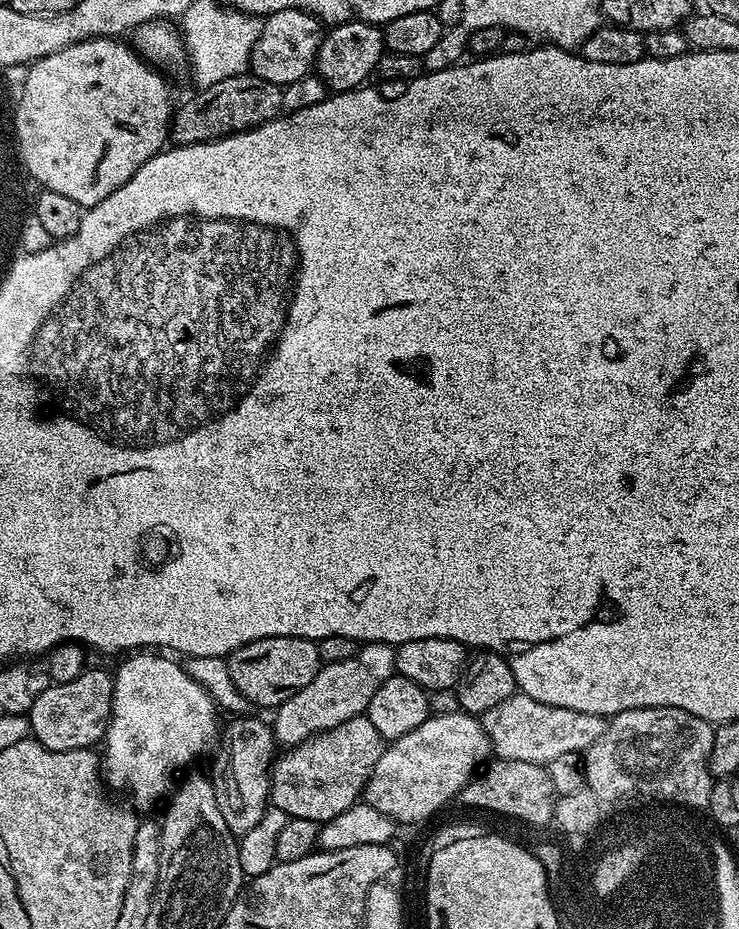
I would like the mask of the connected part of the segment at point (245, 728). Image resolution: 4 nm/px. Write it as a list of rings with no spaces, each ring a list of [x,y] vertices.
[[[237,715],[229,719],[225,728],[223,725],[218,740],[220,749],[216,752],[216,761],[210,771],[218,810],[222,810],[226,826],[237,838],[244,836],[246,830],[251,830],[270,806],[270,769],[274,763],[273,729],[267,719],[259,720],[254,715]]]

